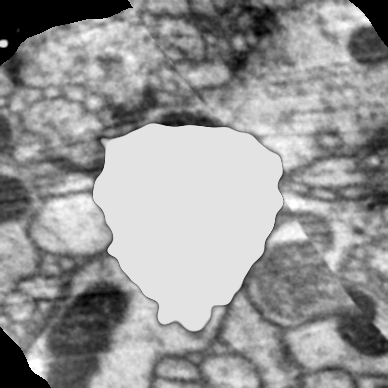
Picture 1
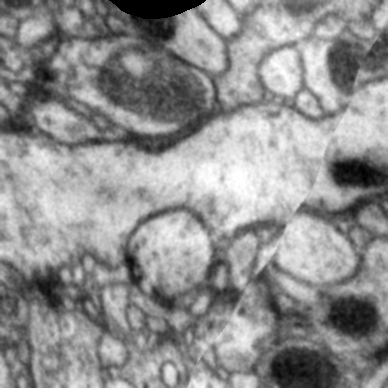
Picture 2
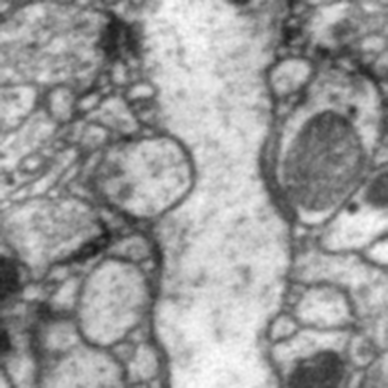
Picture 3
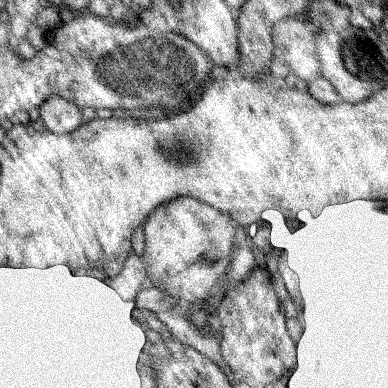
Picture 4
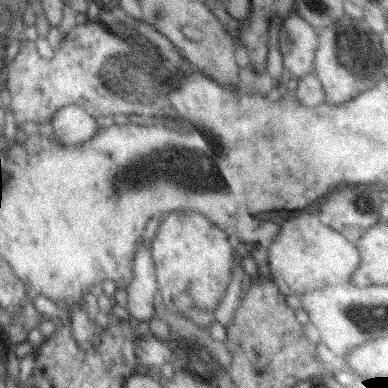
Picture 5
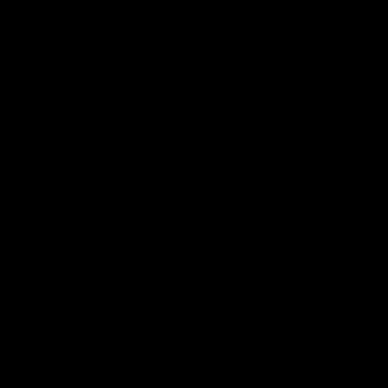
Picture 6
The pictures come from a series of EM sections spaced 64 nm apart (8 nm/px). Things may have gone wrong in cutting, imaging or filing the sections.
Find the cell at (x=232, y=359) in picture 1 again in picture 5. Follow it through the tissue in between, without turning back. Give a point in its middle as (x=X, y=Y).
(x=297, y=42)

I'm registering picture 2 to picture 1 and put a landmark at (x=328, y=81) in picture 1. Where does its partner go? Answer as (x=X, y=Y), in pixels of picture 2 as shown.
(x=22, y=188)

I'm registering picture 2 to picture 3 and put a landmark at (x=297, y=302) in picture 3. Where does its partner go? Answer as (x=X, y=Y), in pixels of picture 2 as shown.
(x=285, y=95)

